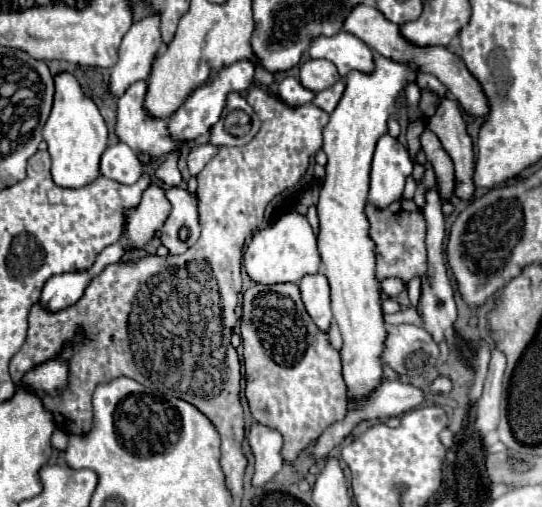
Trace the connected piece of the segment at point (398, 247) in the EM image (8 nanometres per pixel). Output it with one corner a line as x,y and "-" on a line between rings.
403,200
399,204
395,204
397,208
385,208
385,210
377,210
371,204
365,206
365,216
369,220
369,236
375,242
375,276
377,280
385,280
385,278
401,278
403,282
409,282
413,276
425,276
427,272
427,246
425,246
425,218
423,212
415,206
413,200

